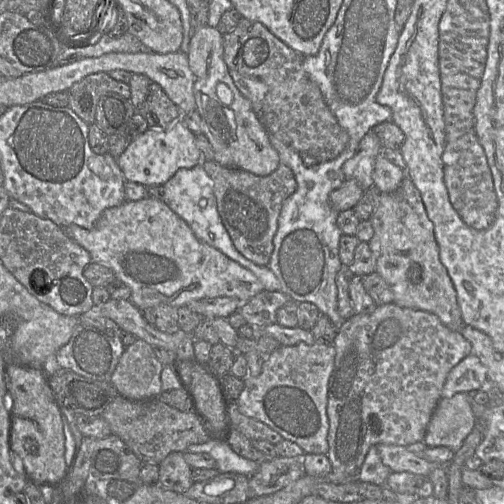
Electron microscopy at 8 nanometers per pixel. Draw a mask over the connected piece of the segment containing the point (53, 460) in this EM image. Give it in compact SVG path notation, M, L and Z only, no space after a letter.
M11 362L7 363L5 372L8 393L12 398L11 442L15 456L34 482L57 484L67 476L65 435L61 411L48 385L47 375Z

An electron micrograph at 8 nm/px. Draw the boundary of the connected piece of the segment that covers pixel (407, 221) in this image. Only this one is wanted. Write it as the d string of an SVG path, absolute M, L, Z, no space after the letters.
M405 177L396 190L381 193L378 205L369 219L374 229L369 247L376 263L376 272L389 285L396 305L425 310L435 314L449 329L460 332L463 328L453 282L440 260L439 245L419 190Z

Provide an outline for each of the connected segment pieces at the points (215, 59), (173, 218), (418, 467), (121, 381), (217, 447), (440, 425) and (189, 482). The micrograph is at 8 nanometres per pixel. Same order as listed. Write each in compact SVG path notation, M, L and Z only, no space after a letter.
M206 25L195 29L188 49L189 68L194 74L194 96L196 110L201 116L201 132L214 151L214 160L221 166L249 171L258 176L274 172L280 164L279 154L269 141L267 130L255 114L250 101L235 86L224 61L224 35L217 27Z
M156 198L107 208L91 229L74 224L62 228L89 252L91 262L112 269L130 287L131 301L141 311L159 304L180 307L203 298L230 297L245 303L264 290L250 270L200 241L179 215Z
M379 444L377 447L382 462L392 472L411 472L427 479L437 465L426 460L422 455L409 451L406 446Z
M142 339L127 346L121 355L110 382L120 396L132 401L146 401L158 398L162 393L161 372L163 364L155 355L154 348Z
M209 439L202 444L192 444L187 449L191 453L207 453L216 461L219 473L238 473L250 477L260 463L246 459L237 454L228 442Z
M469 393L441 398L428 424L424 442L428 447L446 446L456 451L475 424Z
M172 452L159 463L159 484L183 494L194 484L192 468L185 461L183 453Z

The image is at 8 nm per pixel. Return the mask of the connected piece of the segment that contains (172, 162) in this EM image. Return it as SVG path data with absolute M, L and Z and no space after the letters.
M181 118L168 129L149 128L132 140L117 158L126 181L137 182L145 187L164 185L179 169L193 168L203 161L202 153L196 145L195 134Z

